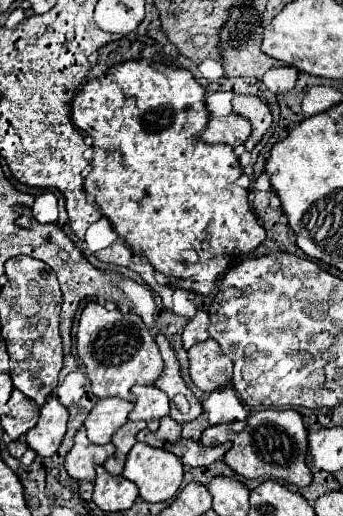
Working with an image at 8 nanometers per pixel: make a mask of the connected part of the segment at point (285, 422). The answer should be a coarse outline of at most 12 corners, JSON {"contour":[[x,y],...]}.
{"contour":[[298,411],[212,425],[224,463],[246,479],[312,483]]}

